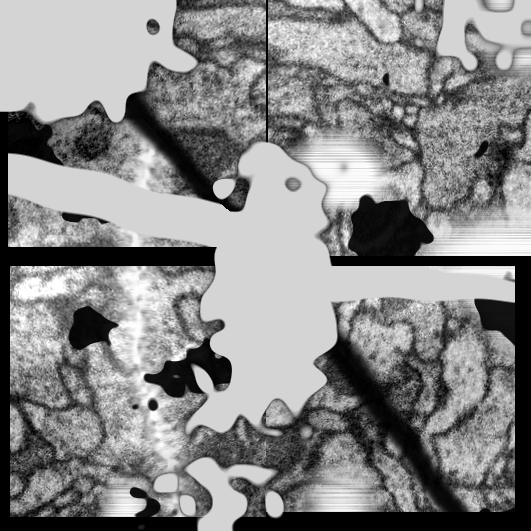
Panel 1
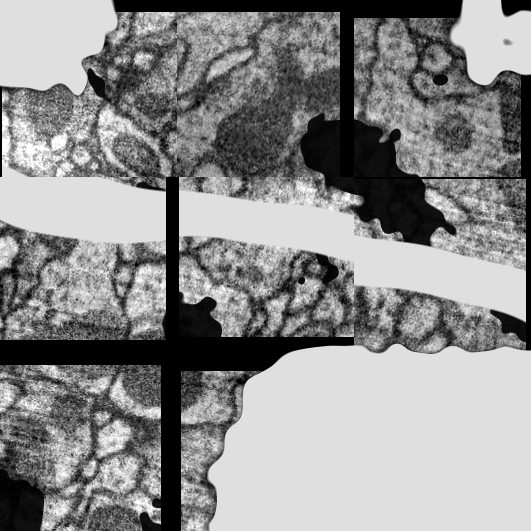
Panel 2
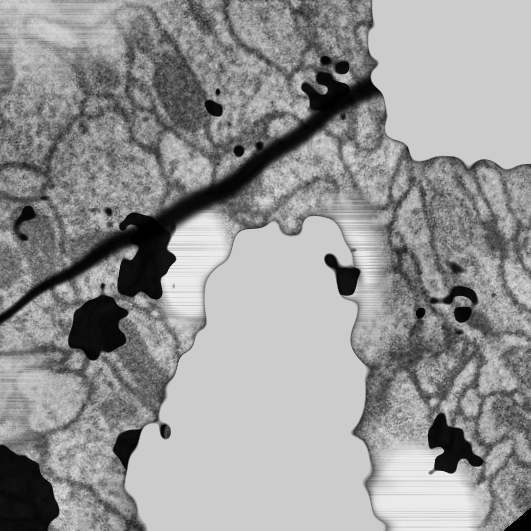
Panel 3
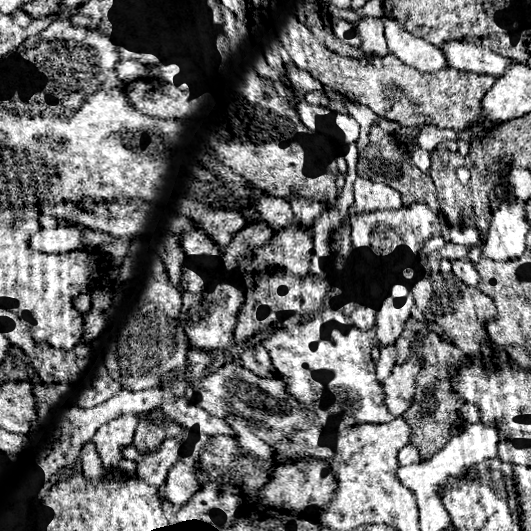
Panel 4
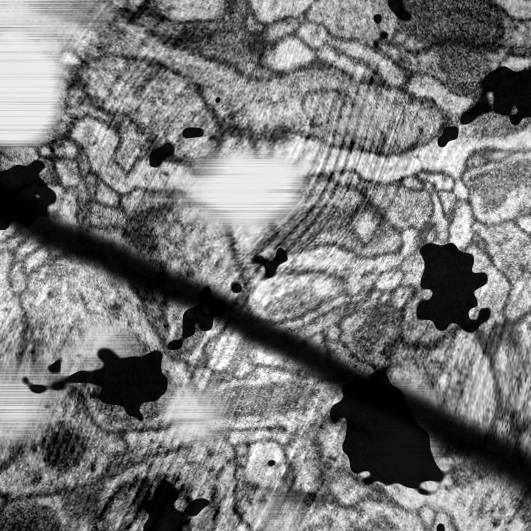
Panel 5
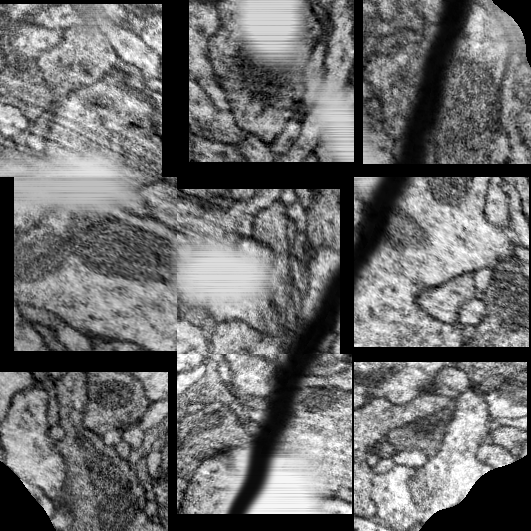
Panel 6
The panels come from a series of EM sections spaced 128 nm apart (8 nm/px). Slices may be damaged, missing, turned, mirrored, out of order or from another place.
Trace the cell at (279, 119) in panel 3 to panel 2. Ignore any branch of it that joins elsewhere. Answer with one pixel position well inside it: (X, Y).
(303, 71)

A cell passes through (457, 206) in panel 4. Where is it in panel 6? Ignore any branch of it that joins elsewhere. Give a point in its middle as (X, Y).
(108, 503)

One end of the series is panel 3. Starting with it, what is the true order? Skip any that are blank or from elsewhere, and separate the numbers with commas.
3, 5, 4, 1, 2, 6

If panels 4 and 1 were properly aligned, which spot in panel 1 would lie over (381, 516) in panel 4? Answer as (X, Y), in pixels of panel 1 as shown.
(386, 484)

